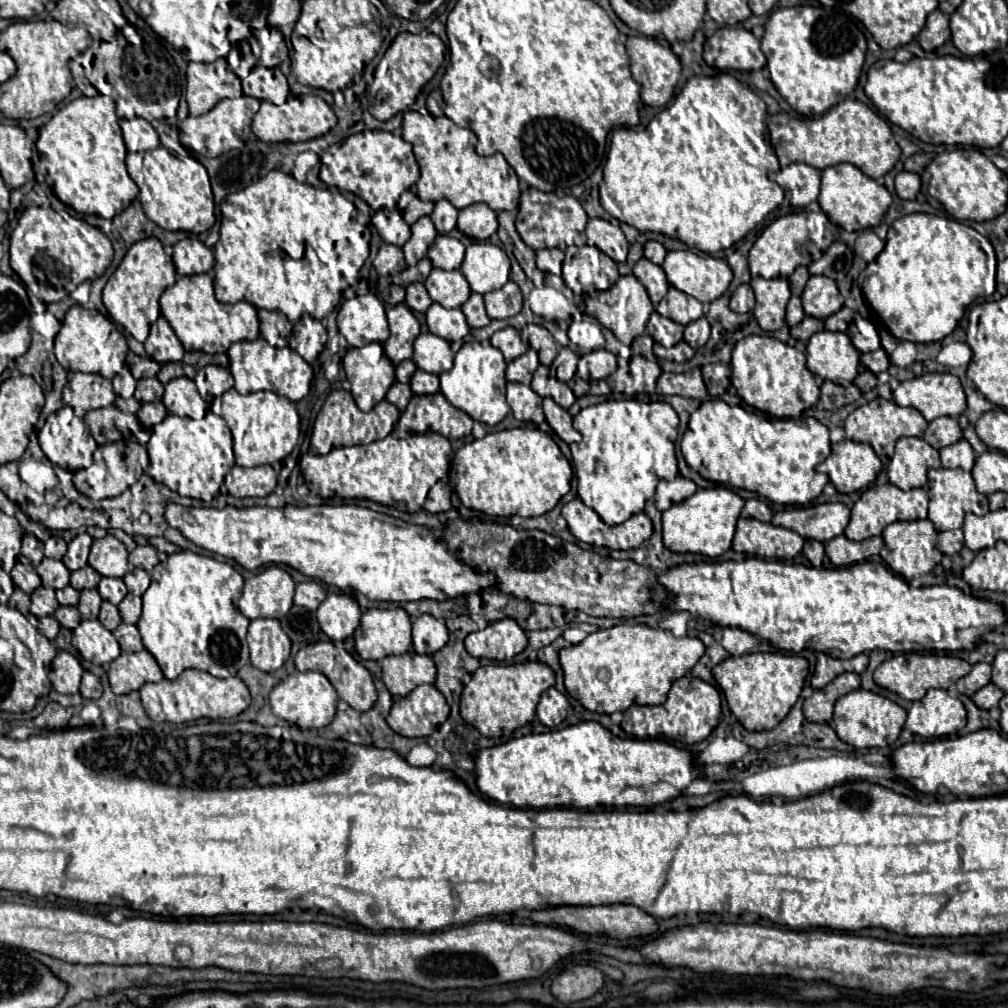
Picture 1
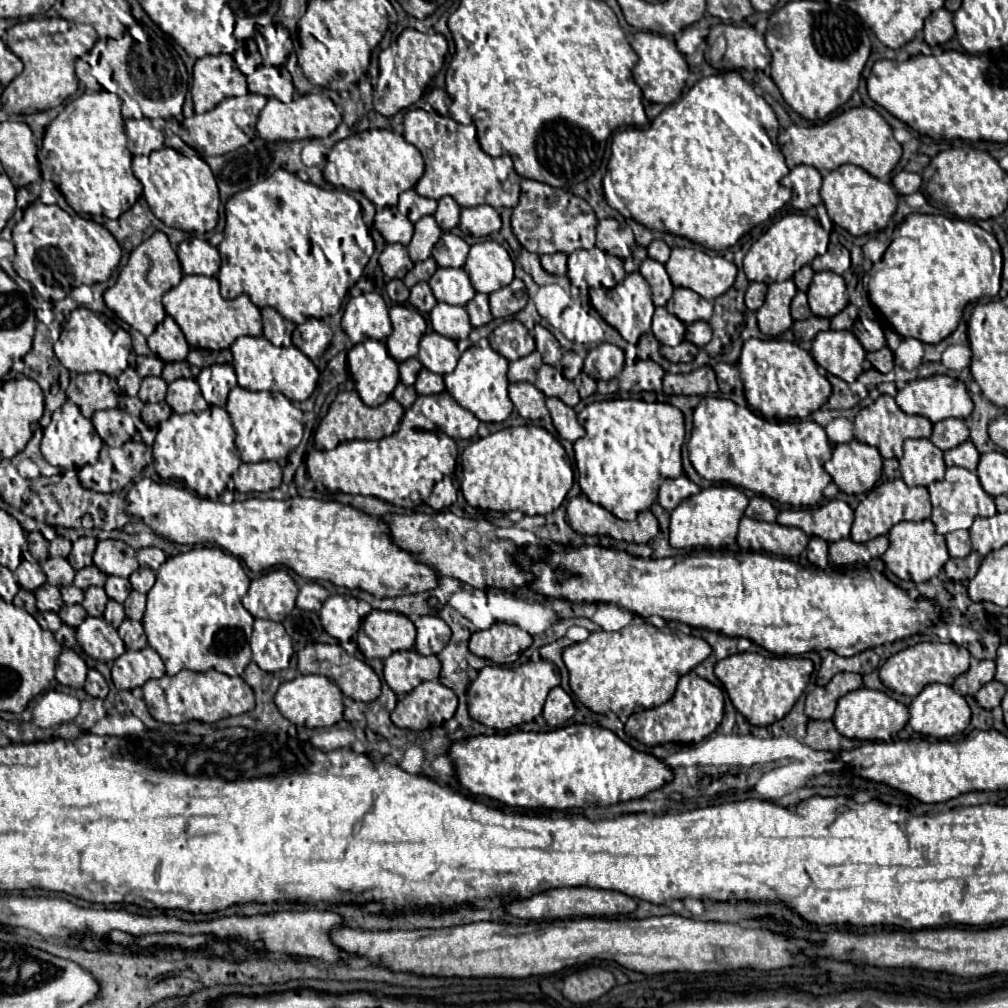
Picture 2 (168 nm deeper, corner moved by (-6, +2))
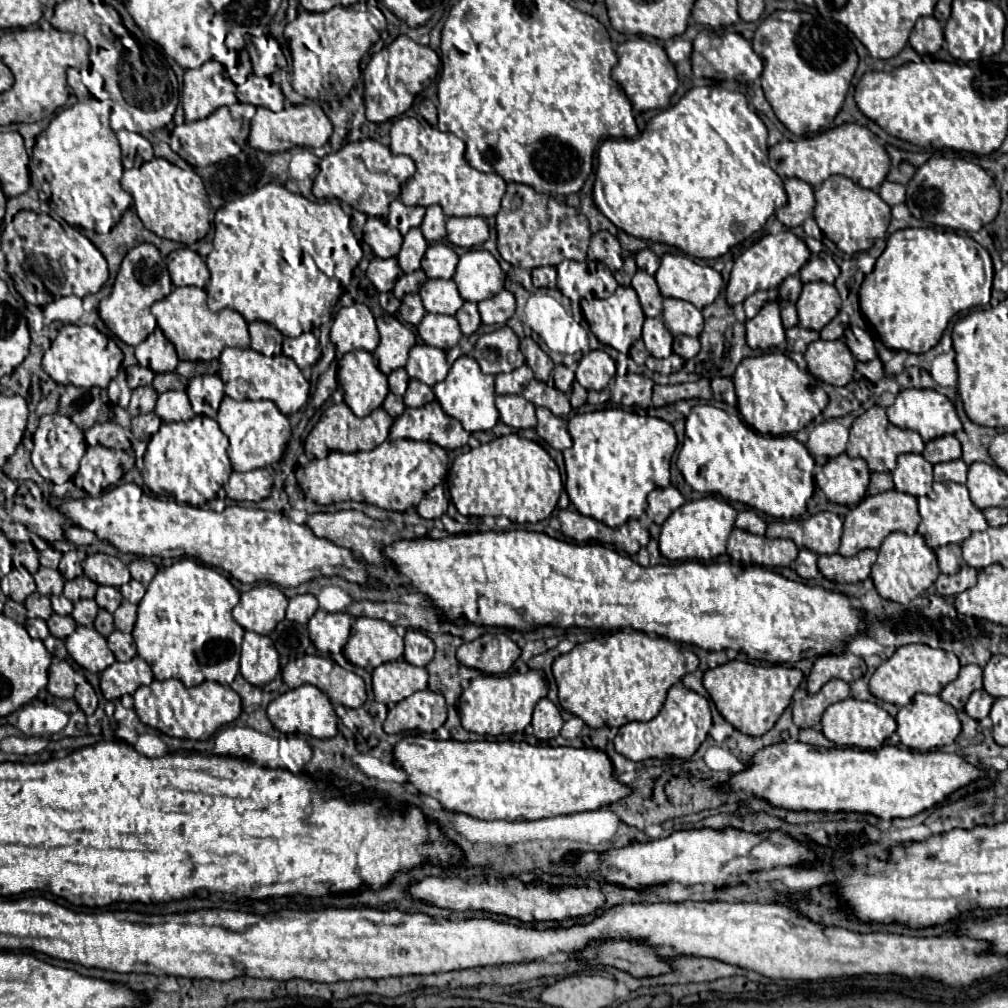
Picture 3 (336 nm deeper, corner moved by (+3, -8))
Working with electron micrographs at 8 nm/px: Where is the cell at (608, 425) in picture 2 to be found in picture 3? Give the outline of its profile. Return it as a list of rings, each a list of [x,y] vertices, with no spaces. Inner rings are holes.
[[[607,408],[577,414],[569,420],[569,434],[573,446],[563,450],[567,482],[564,489],[569,494],[571,504],[583,516],[595,518],[611,528],[625,524],[631,518],[639,518],[647,508],[647,494],[653,488],[669,486],[669,462],[677,448],[677,436],[669,422],[651,416],[639,416],[625,412],[623,408]]]

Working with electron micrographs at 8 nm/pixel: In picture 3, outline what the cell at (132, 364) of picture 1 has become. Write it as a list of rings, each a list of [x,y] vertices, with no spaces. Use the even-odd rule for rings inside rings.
[[[129,366],[127,368],[127,384],[129,388],[137,388],[137,386],[149,386],[153,382],[155,372],[149,368],[141,368],[141,366]]]

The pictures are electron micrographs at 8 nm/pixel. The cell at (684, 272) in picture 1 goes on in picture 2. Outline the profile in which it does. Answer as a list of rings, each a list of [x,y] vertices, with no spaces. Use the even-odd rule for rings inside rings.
[[[672,248],[666,272],[674,286],[690,288],[706,300],[722,296],[736,280],[736,266],[724,256],[708,256],[700,248]]]

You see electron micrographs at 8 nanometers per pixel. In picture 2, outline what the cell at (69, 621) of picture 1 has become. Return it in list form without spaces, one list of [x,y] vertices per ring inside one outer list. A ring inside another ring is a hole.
[[[62,606],[60,612],[58,612],[58,616],[62,618],[64,624],[76,628],[76,626],[80,626],[82,620],[86,618],[86,610],[84,610],[82,606]]]

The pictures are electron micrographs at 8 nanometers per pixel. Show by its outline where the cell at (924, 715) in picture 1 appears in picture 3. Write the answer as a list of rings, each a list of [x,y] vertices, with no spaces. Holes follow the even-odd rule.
[[[915,694],[907,706],[899,708],[895,720],[897,720],[897,734],[901,744],[919,752],[929,752],[933,748],[953,744],[961,732],[961,722],[957,718],[955,708],[943,702],[939,696],[929,696],[929,694]]]

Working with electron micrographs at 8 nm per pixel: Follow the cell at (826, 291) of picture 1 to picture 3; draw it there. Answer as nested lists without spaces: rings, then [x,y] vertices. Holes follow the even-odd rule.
[[[825,282],[803,284],[803,292],[797,300],[799,324],[803,328],[821,330],[837,316],[839,312],[835,306],[837,298],[839,298],[839,292],[831,284],[825,284]]]

